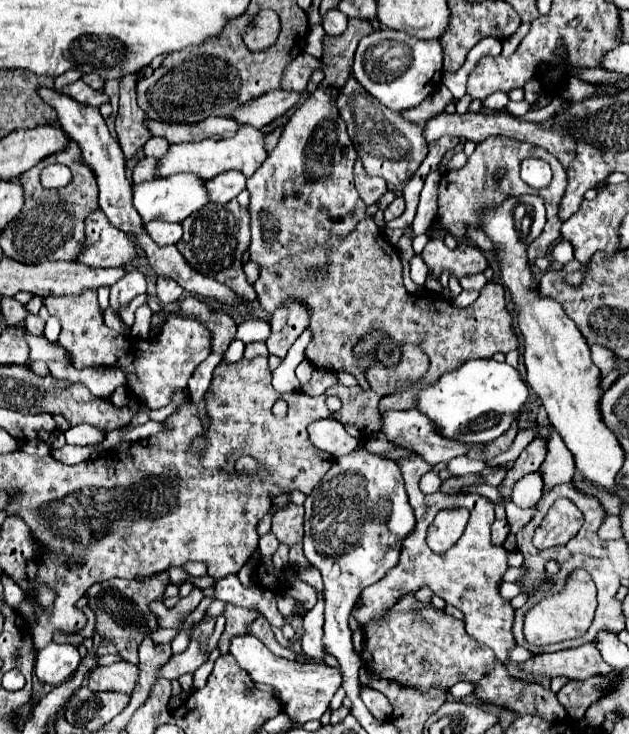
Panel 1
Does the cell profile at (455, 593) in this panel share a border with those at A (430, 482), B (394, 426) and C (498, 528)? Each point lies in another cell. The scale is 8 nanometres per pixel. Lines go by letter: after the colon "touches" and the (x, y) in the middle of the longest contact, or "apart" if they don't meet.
A: touches (421, 489)
B: touches (423, 459)
C: touches (490, 528)

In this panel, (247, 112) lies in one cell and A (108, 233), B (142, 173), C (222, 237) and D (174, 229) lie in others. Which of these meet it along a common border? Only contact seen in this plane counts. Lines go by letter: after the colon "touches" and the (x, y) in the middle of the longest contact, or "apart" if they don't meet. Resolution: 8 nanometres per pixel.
A: apart
B: apart
C: apart
D: apart

